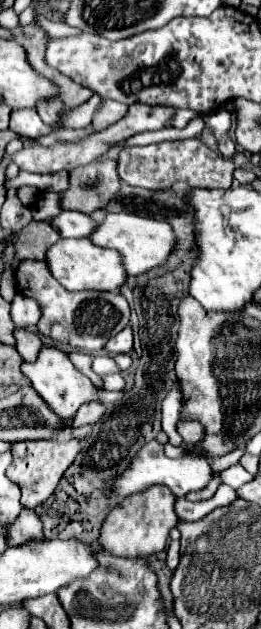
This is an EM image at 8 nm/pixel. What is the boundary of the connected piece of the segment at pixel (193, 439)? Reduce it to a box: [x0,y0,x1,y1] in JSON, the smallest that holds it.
[176,420,203,445]

